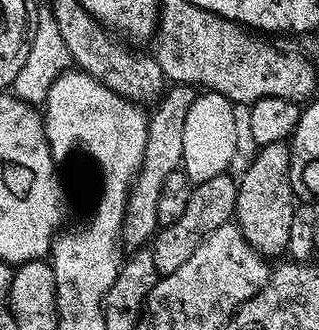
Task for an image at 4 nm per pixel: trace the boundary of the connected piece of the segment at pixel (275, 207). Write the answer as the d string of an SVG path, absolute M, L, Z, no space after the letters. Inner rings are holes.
M276 142L260 147L256 153L241 178L239 174L235 224L257 254L266 260L273 260L276 254L284 255L288 251L291 216L295 209L295 191L289 175L289 148L285 142Z

